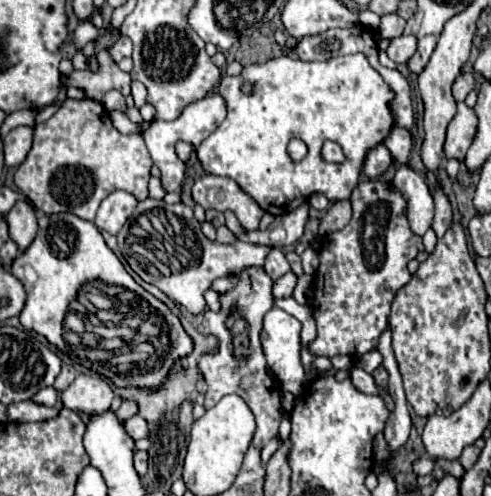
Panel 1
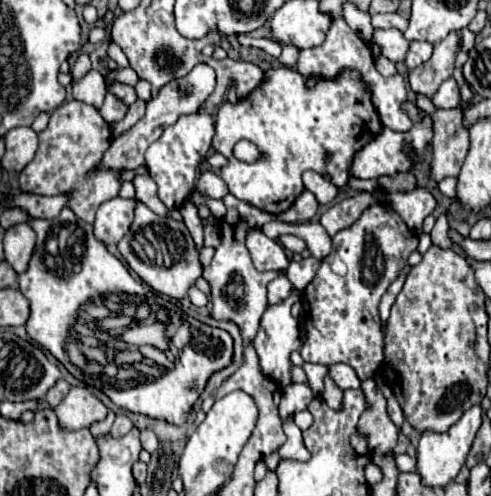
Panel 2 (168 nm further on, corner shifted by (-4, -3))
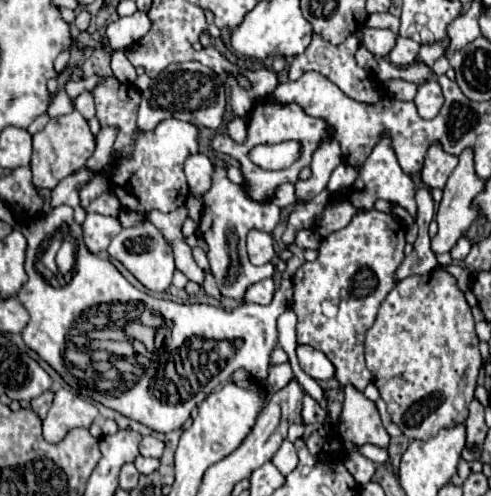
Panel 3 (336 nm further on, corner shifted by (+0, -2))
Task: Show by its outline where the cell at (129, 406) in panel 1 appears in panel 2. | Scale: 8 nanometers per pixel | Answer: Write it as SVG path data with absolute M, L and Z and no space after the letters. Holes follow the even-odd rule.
M118 415L116 421L114 421L114 425L112 425L110 435L112 437L124 437L126 433L130 433L132 427L134 427L134 423L128 419L128 415Z

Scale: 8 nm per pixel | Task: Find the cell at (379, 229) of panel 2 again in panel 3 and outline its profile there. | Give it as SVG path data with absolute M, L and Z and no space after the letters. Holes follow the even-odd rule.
M378 210L358 212L350 224L338 232L332 232L328 238L322 240L318 248L318 258L312 262L304 262L292 278L294 298L292 310L298 316L296 336L298 344L308 344L326 354L326 358L336 368L336 382L344 388L352 384L356 390L364 392L364 388L372 382L372 374L364 362L364 334L374 324L378 306L388 296L388 292L396 286L394 272L404 260L404 228L392 216Z

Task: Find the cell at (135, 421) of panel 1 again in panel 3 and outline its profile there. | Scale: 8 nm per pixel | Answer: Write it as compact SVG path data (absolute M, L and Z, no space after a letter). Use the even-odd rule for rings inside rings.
M144 436L140 442L140 454L142 456L152 456L152 458L160 458L164 452L164 442L154 438L154 436Z

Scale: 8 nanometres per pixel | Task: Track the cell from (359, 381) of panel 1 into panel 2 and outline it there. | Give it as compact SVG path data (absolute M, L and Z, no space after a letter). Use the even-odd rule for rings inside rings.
M344 363L330 365L330 373L328 375L336 381L336 385L340 389L360 389L360 379L354 373L354 369L350 369L350 365L344 365Z

